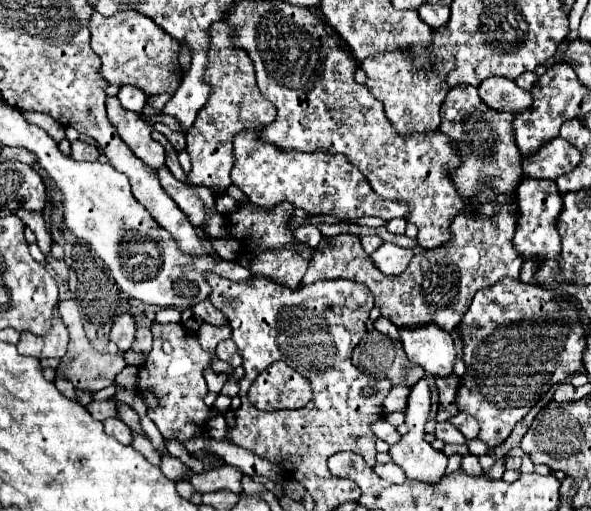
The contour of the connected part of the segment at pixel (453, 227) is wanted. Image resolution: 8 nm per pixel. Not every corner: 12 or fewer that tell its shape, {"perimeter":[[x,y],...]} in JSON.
{"perimeter":[[512,203],[384,275],[360,237],[322,237],[302,285],[364,283],[400,329],[452,333],[476,291],[520,279]]}

